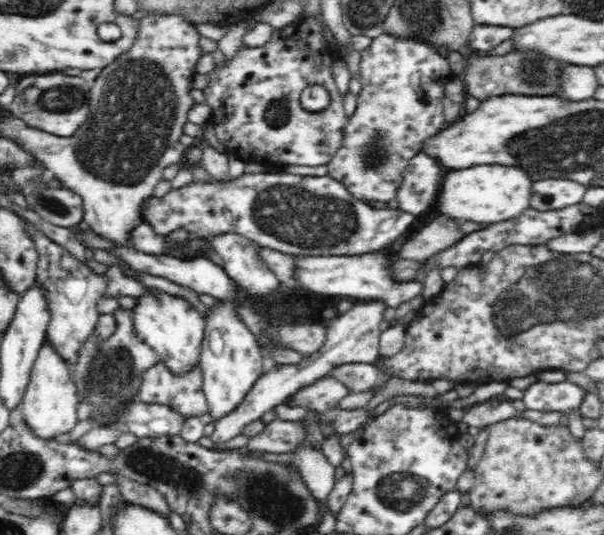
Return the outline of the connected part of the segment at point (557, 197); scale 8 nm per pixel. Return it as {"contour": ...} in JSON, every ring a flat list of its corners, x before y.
{"contour":[[548,178,532,185,529,207,536,211,554,211,582,202,588,186,581,182]]}

